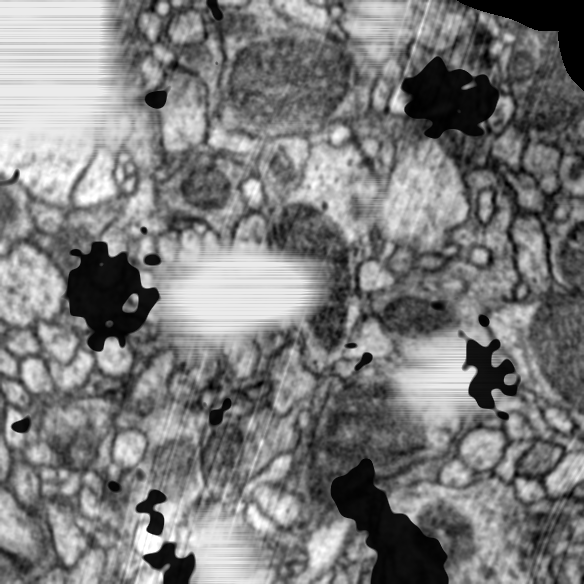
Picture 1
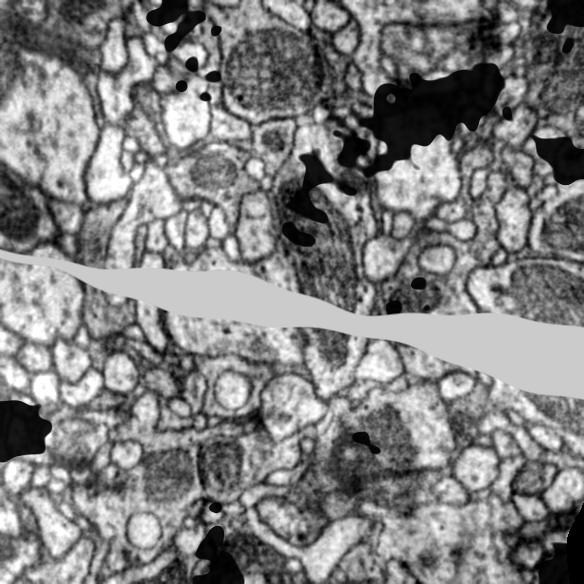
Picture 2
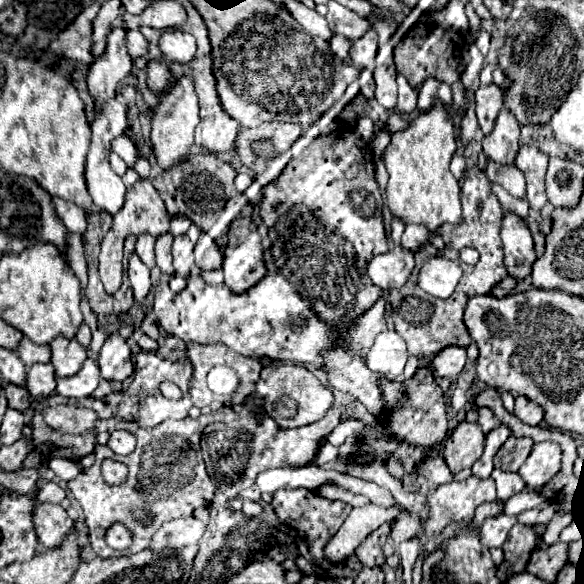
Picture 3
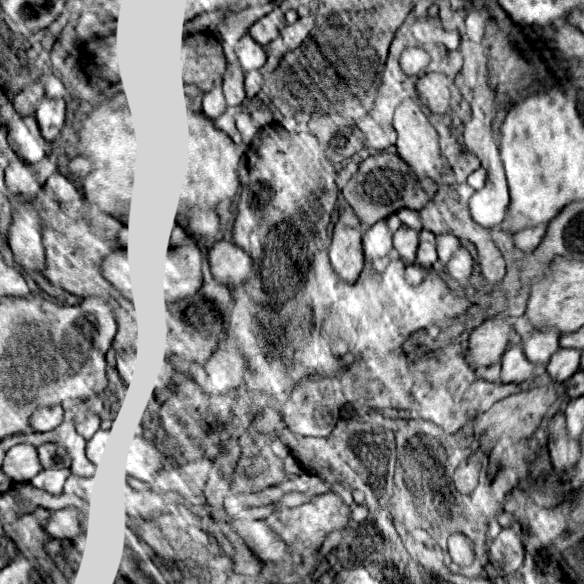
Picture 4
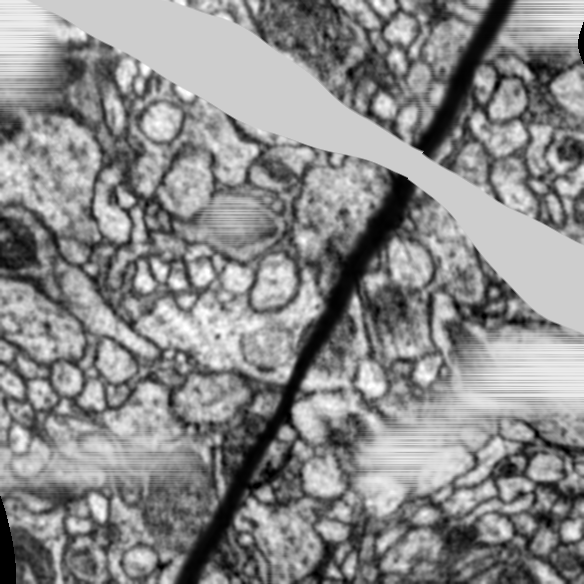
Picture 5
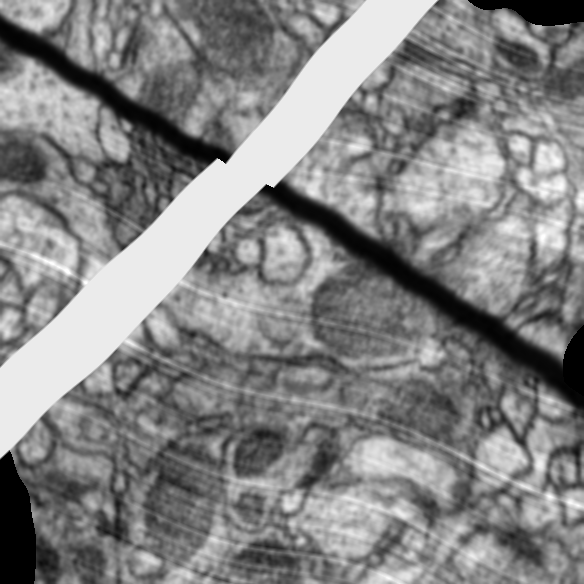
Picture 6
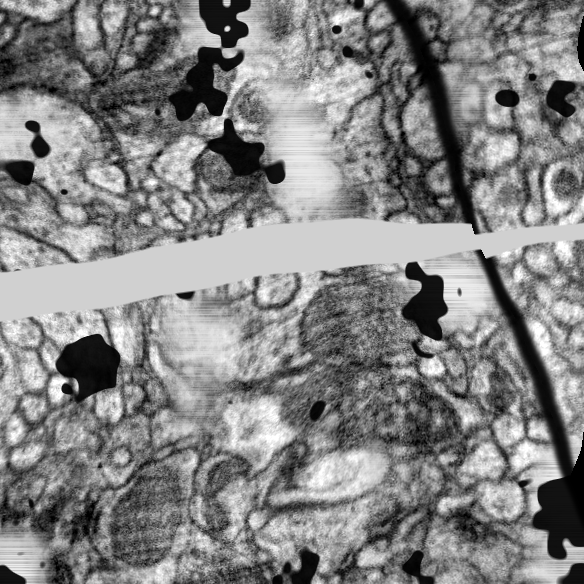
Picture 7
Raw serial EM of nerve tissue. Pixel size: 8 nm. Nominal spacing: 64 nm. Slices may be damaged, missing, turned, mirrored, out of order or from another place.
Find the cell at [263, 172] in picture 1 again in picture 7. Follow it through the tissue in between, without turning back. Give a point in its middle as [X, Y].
[259, 101]

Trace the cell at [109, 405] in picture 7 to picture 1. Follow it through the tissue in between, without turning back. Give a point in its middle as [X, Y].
[67, 377]

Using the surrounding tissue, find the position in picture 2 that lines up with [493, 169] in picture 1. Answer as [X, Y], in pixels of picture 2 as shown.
[492, 148]

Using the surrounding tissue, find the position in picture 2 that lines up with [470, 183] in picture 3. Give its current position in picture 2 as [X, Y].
[470, 162]

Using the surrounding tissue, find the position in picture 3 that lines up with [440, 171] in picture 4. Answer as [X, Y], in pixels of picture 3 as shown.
[150, 164]

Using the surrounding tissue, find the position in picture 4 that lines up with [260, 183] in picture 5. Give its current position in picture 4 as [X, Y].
[358, 146]

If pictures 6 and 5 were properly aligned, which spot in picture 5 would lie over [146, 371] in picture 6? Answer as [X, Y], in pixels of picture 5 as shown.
[135, 388]

